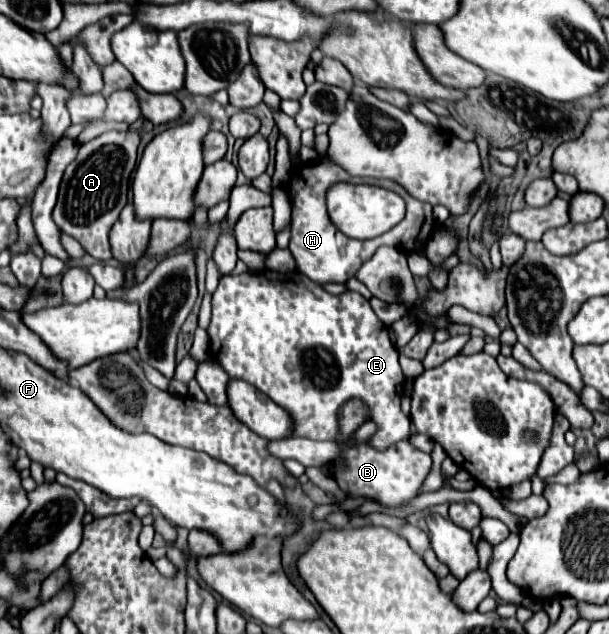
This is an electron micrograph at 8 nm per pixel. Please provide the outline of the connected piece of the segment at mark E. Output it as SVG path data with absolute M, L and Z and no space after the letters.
M263 270L251 276L249 272L239 276L223 276L211 304L213 318L207 330L211 352L233 380L253 384L289 412L293 418L293 436L309 440L335 440L339 406L351 398L361 398L371 410L371 420L379 426L377 434L369 440L371 446L385 450L391 444L409 438L411 422L401 412L401 400L397 394L405 380L399 366L399 352L389 340L389 328L375 316L369 302L361 294L345 292L333 296L301 272L287 272L281 276L281 272Z

